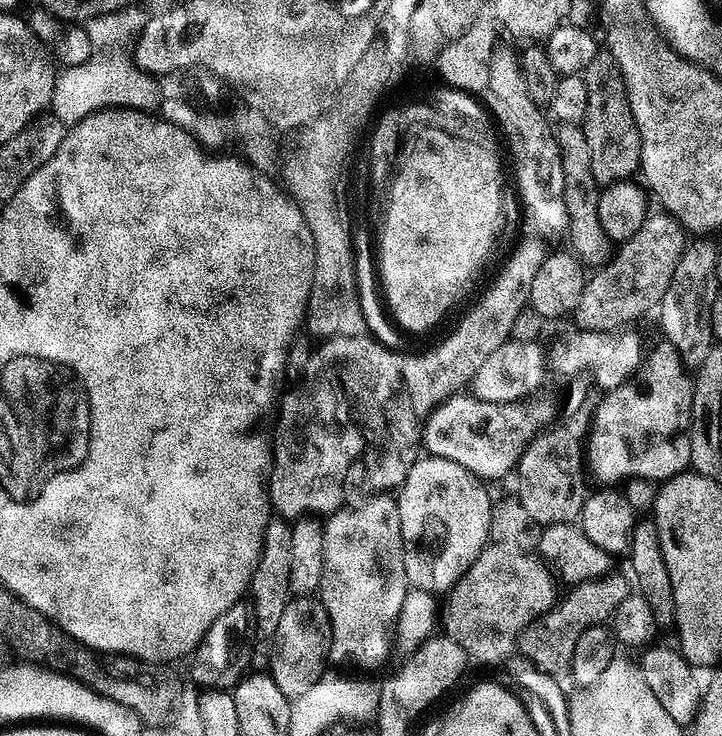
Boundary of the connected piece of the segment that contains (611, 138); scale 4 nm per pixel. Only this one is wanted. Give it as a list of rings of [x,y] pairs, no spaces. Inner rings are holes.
[[[606,50],[597,51],[582,75],[586,82],[586,114],[582,127],[590,150],[590,170],[600,186],[631,181],[640,170],[642,146],[618,62],[614,62]]]

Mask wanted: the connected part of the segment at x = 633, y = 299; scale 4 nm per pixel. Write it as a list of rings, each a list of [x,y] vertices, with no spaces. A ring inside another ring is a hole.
[[[660,210],[657,213],[657,216],[645,216],[640,229],[617,247],[620,249],[616,257],[605,268],[587,277],[574,313],[583,331],[614,332],[621,326],[631,325],[628,324],[631,320],[646,315],[651,308],[653,311],[659,305],[662,294],[666,294],[670,278],[674,278],[674,268],[678,266],[686,247],[686,229],[667,212]]]

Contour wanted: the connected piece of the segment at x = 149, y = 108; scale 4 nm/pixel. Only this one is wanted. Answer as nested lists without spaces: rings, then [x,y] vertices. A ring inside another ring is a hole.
[[[133,4],[85,21],[91,46],[90,58],[78,66],[63,67],[57,73],[54,93],[48,107],[51,115],[69,128],[103,108],[120,107],[151,113],[159,107],[162,99],[159,81],[148,73],[141,72],[136,67],[133,56],[136,40],[140,31],[145,28],[149,15],[148,10]]]

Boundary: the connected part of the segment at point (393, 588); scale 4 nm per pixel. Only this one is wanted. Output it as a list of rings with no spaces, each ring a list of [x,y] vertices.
[[[391,495],[375,496],[356,507],[345,507],[332,513],[323,521],[322,527],[324,565],[318,598],[324,604],[332,631],[328,641],[328,660],[336,664],[376,668],[392,652],[392,636],[410,587],[404,565],[400,505]]]

